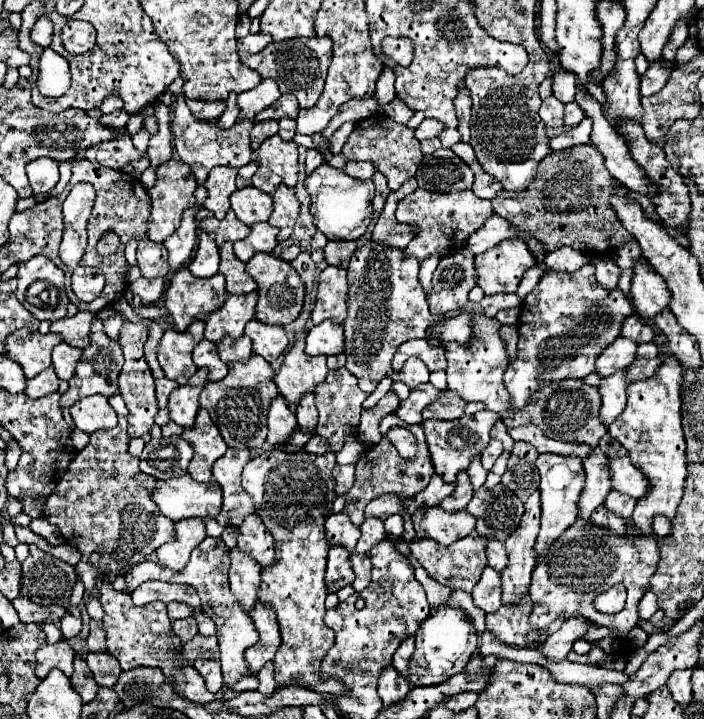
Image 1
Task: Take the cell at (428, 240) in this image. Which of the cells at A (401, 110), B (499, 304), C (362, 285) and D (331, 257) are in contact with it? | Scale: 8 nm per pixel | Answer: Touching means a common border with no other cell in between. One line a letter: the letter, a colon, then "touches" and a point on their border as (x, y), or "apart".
A: apart
B: apart
C: touches (410, 256)
D: apart

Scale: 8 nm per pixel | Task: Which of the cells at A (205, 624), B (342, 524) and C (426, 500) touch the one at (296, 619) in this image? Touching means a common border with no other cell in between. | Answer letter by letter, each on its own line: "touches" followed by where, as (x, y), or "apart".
A: apart
B: touches (324, 530)
C: apart

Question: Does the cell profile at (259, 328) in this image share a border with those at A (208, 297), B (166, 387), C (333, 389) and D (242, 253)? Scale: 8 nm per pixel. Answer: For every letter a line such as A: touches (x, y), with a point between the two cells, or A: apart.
A: apart
B: apart
C: apart
D: apart

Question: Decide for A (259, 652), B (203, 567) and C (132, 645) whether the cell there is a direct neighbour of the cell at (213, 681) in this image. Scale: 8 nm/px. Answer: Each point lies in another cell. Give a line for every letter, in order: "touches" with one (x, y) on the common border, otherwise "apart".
A: apart
B: touches (221, 672)
C: touches (204, 680)

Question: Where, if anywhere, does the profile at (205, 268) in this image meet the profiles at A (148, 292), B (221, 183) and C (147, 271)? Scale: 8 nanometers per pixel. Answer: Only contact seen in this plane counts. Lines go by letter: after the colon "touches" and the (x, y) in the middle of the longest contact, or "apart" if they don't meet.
A: apart
B: apart
C: apart

